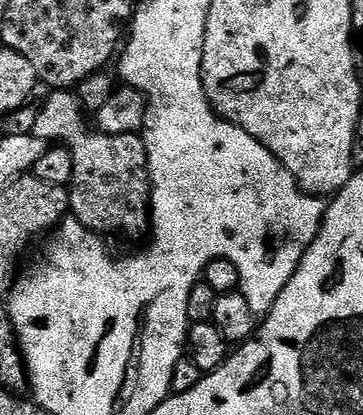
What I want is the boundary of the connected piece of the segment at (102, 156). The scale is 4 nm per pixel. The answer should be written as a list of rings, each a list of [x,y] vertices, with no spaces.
[[[73,92],[47,93],[50,94],[46,102],[34,117],[32,132],[45,141],[65,145],[72,155],[74,179],[69,186],[72,216],[92,233],[145,238],[150,228],[150,170],[146,168],[146,145],[141,136],[95,131]]]

